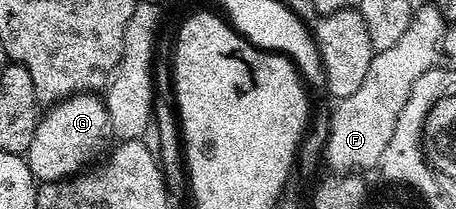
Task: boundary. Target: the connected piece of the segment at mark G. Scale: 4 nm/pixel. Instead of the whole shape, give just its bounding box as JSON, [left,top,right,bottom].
[26,94,111,182]

